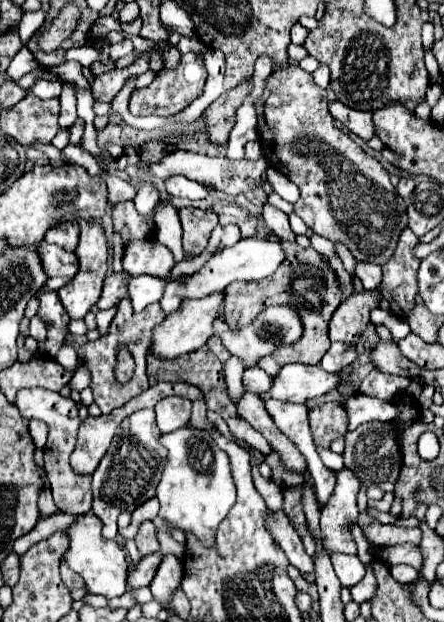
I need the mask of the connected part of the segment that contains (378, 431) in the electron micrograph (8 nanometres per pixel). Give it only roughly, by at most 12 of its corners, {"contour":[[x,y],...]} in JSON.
{"contour":[[387,422],[345,434],[345,466],[361,488],[393,492],[399,444]]}

